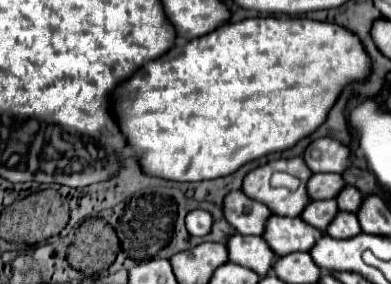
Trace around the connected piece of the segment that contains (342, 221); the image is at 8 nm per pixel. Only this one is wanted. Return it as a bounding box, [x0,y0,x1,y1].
[325,210,361,238]

